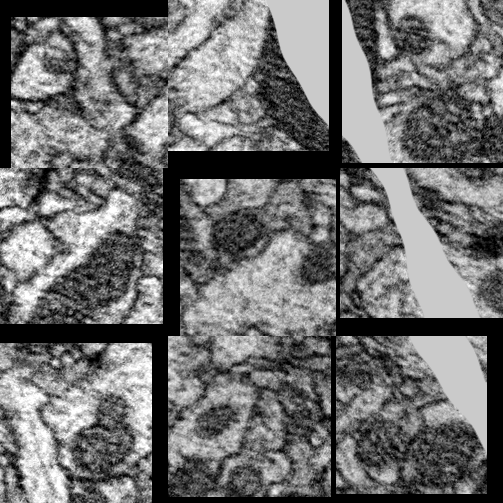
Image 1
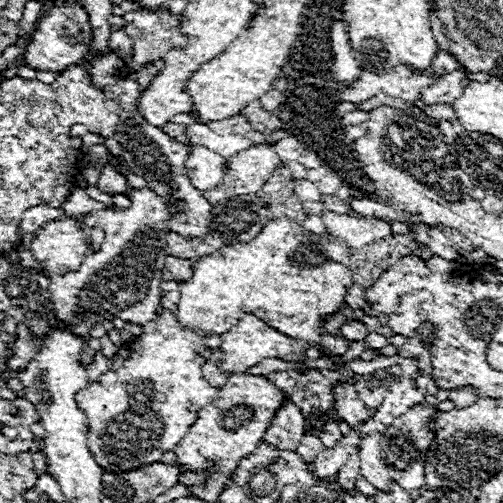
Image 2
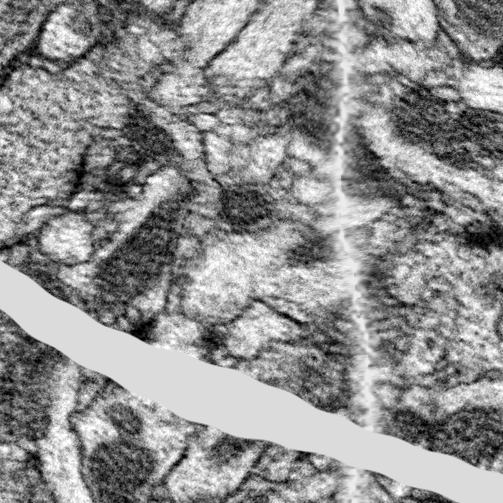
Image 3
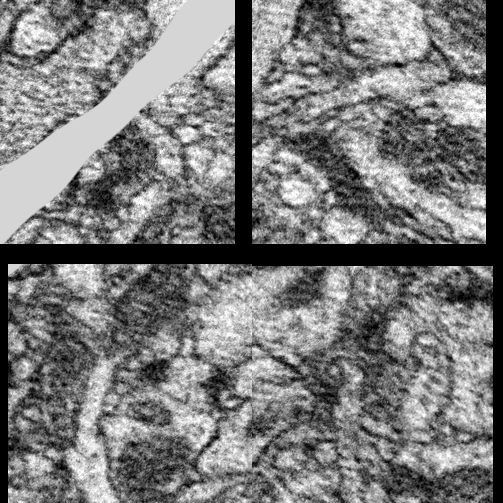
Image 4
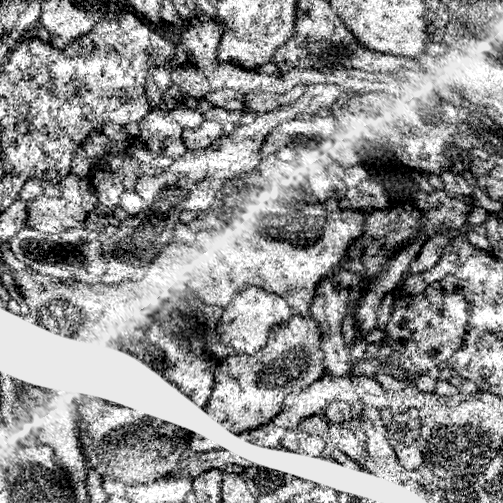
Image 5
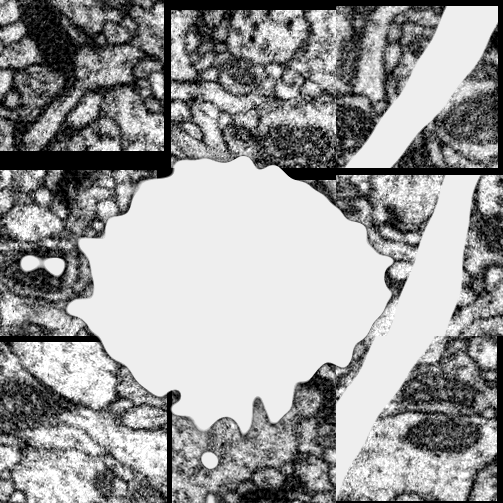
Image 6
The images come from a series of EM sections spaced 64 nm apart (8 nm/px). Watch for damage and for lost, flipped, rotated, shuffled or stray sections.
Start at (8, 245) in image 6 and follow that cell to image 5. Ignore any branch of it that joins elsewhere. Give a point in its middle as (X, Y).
(77, 256)

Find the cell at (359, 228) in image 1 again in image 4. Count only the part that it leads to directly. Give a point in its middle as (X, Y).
(346, 226)

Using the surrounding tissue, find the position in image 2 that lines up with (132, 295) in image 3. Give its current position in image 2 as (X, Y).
(121, 307)

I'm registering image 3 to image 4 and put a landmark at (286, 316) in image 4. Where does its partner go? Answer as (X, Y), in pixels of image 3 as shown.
(285, 273)

